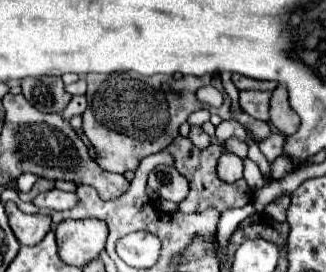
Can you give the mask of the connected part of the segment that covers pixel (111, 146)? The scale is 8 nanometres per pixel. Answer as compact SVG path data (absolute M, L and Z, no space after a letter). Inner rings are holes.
M89 73L85 77L87 81L87 109L83 113L83 133L87 135L89 143L97 151L97 163L105 171L111 173L127 173L135 171L143 157L159 153L161 149L169 147L171 141L179 133L179 125L187 121L187 117L201 109L203 105L195 99L195 91L203 87L207 81L209 85L215 85L223 97L225 103L217 109L217 115L221 119L235 119L239 121L247 131L253 133L255 141L263 141L271 135L271 127L265 121L257 121L249 117L247 113L233 113L231 111L231 99L223 91L219 75L209 77L181 77L179 81L171 81L171 77L153 75L153 77L139 77L139 73ZM169 81L171 91L163 91L161 83Z

